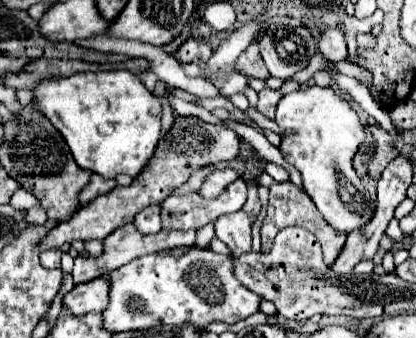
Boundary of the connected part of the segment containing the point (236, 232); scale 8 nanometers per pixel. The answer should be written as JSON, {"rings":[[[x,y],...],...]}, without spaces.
{"rings":[[[244,210],[222,214],[214,222],[216,236],[230,248],[234,256],[242,252],[250,252],[252,246],[252,234],[250,234],[250,218]]]}

